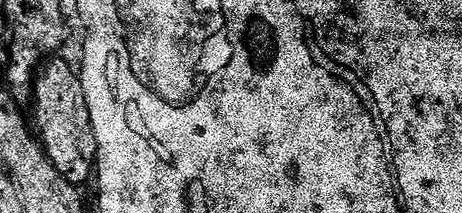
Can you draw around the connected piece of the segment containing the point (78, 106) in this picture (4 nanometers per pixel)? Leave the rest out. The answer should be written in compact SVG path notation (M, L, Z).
M60 56L53 57L37 73L30 113L36 117L34 130L38 141L50 164L54 164L58 176L77 188L84 188L88 181L91 183L96 172L98 140L94 136L94 124L90 120L90 108L86 104L86 92L82 88L80 75L73 67L71 70Z

